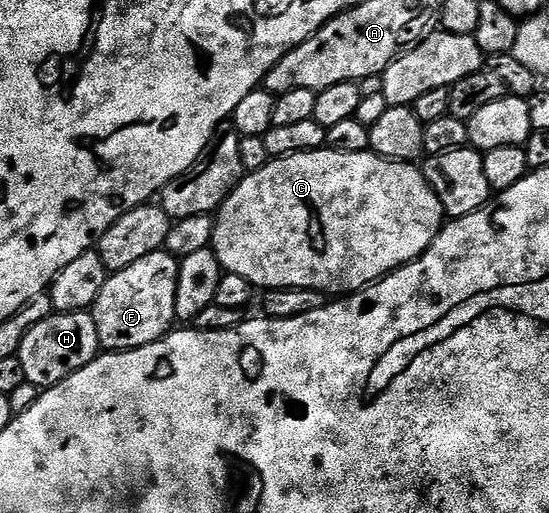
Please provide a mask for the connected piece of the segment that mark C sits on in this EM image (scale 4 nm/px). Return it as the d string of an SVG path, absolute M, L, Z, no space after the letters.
M322 149L320 151L304 151L298 155L288 155L282 159L270 161L263 169L246 174L241 184L221 204L215 215L215 233L213 234L212 251L217 254L218 261L228 274L247 277L247 281L257 289L274 287L298 287L319 291L329 297L344 297L361 291L370 283L398 271L403 265L414 263L423 252L435 241L441 232L447 216L439 197L435 197L435 189L425 179L424 170L411 163L396 163L393 159L385 159L367 150L363 153L339 153Z

